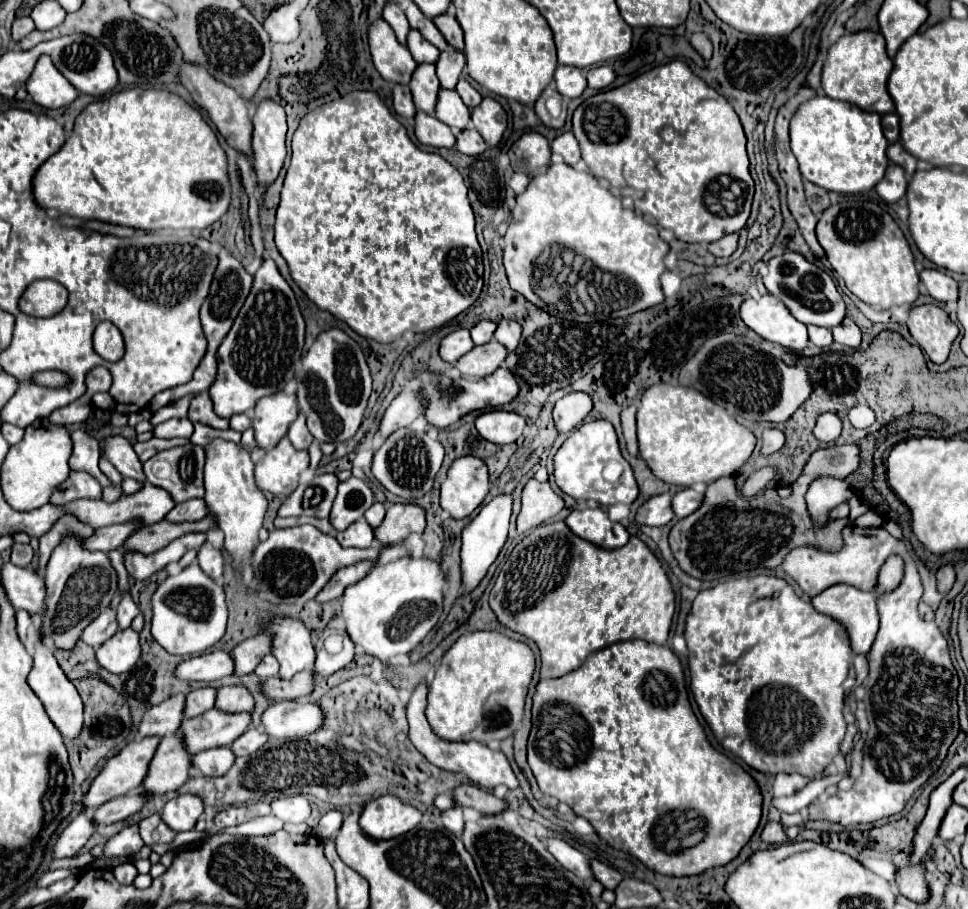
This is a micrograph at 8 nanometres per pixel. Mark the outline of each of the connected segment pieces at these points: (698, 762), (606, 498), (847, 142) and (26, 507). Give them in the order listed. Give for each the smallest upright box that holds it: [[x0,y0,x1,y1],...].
[[527,640,761,876],[553,420,639,508],[791,96,889,194],[1,420,71,512]]

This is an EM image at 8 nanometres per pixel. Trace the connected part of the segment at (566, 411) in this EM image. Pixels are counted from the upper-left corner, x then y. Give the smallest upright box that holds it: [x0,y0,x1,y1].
[553,392,593,432]

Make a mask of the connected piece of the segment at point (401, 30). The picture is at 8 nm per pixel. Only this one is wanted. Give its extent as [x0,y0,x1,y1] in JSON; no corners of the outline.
[383,2,411,44]

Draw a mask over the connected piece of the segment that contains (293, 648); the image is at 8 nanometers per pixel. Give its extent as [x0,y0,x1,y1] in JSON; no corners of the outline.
[259,614,315,680]

